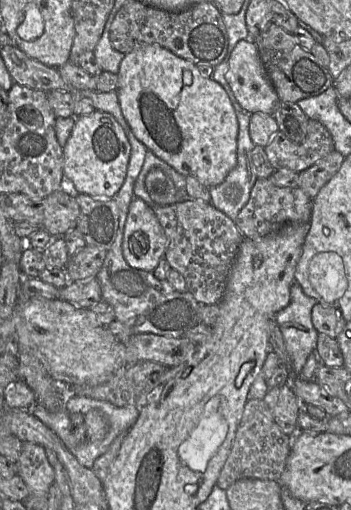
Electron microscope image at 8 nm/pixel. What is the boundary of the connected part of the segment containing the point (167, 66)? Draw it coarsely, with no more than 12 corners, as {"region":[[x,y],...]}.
{"region":[[157,43],[125,54],[135,137],[211,188],[237,164],[222,85]]}

